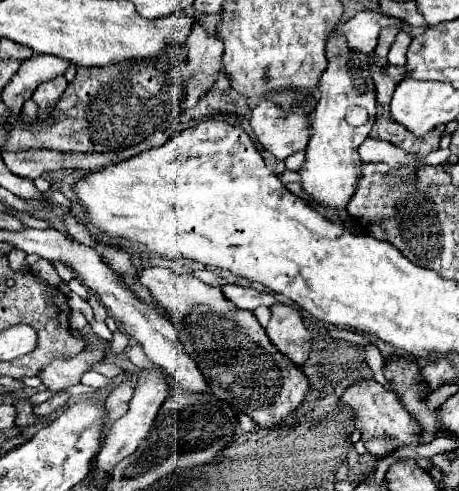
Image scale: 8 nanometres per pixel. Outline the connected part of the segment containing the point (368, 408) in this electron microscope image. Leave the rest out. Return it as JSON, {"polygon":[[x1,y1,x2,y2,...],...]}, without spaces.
{"polygon":[[366,381,350,387,340,399,342,405,350,405,356,411,356,427,362,433,362,441,376,459,382,459,388,455,388,451,394,451,404,445,420,445,422,443,422,429,418,427,418,421,412,419,412,415,406,411,402,401,396,393,386,391,376,381]]}

